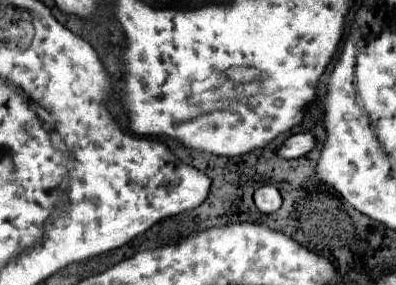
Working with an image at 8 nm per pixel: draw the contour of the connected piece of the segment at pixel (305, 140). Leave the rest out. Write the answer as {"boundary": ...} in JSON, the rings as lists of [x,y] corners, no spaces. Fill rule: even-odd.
{"boundary":[[[301,132],[301,134],[293,134],[289,136],[281,148],[277,150],[277,156],[283,160],[293,160],[293,158],[301,158],[305,154],[309,154],[309,150],[315,148],[315,138],[311,132]]]}

